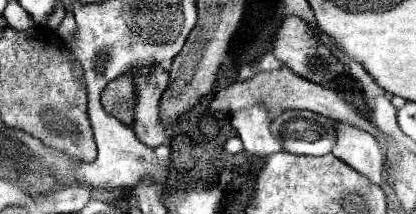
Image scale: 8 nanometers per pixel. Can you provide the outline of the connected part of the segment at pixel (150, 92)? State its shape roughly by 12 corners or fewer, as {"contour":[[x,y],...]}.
{"contour":[[161,63],[137,65],[133,131],[147,147],[165,141],[159,99],[169,83]]}

